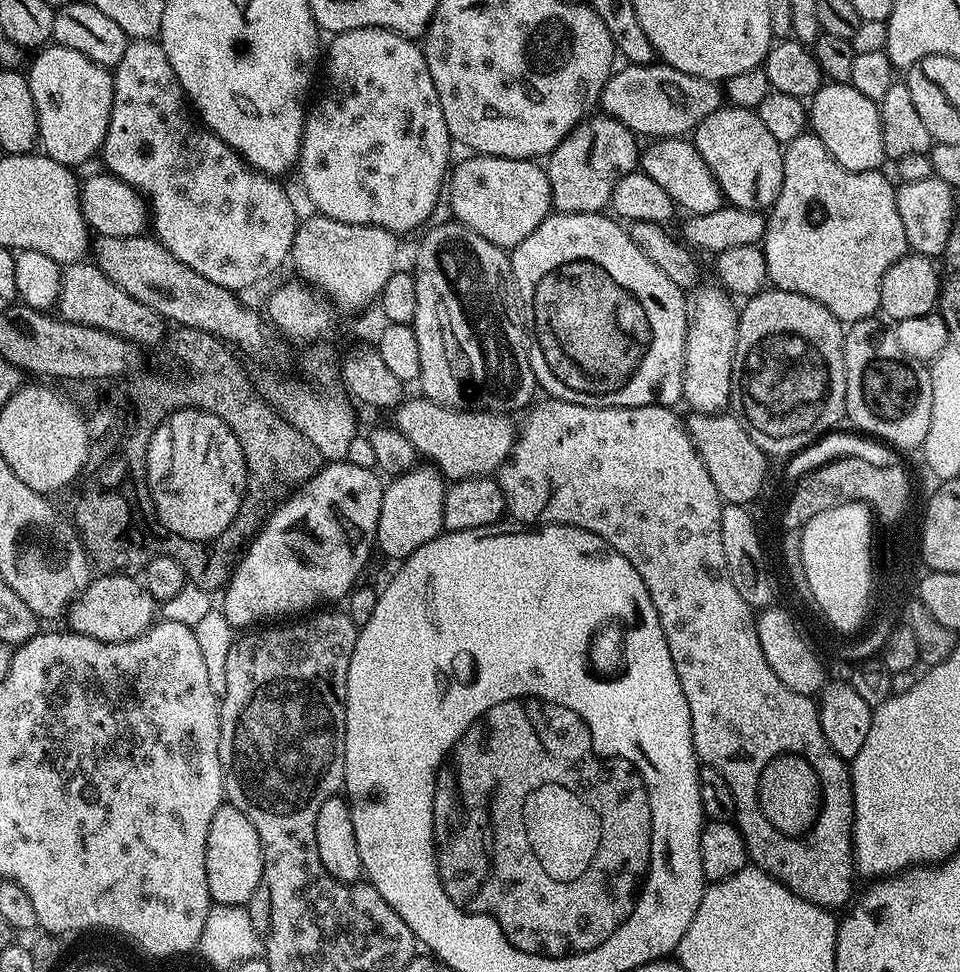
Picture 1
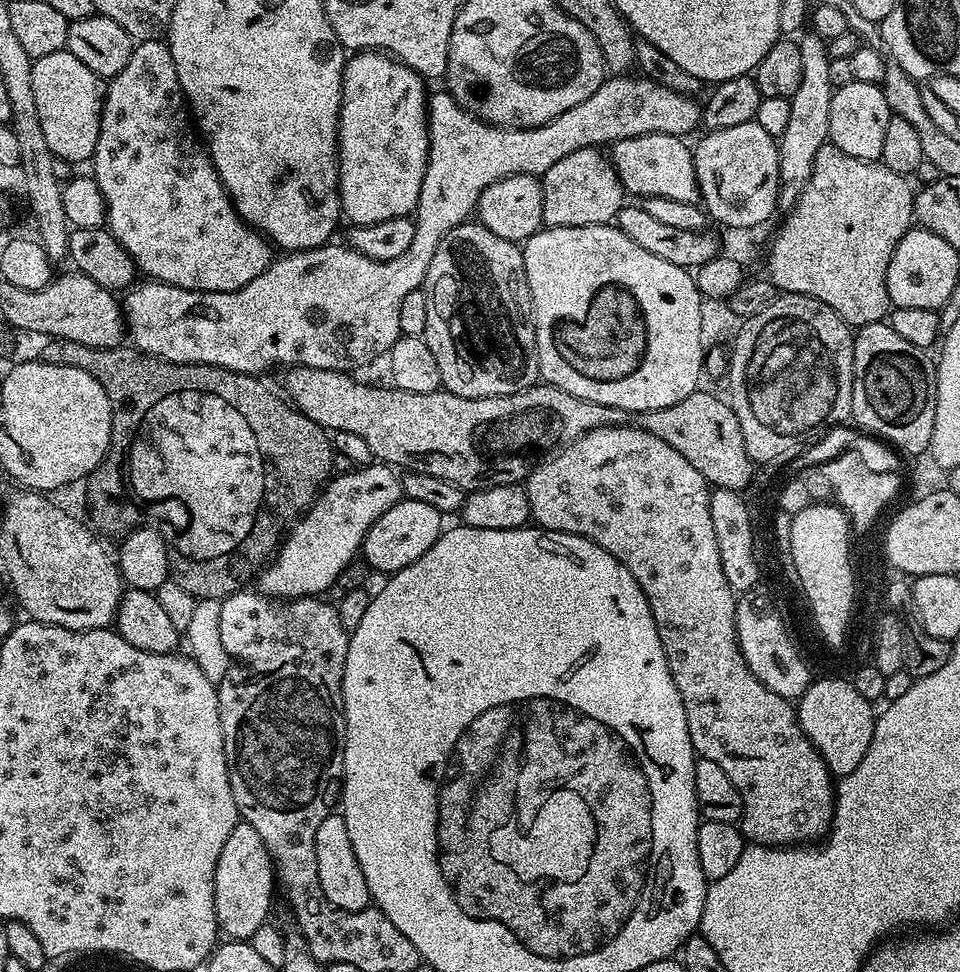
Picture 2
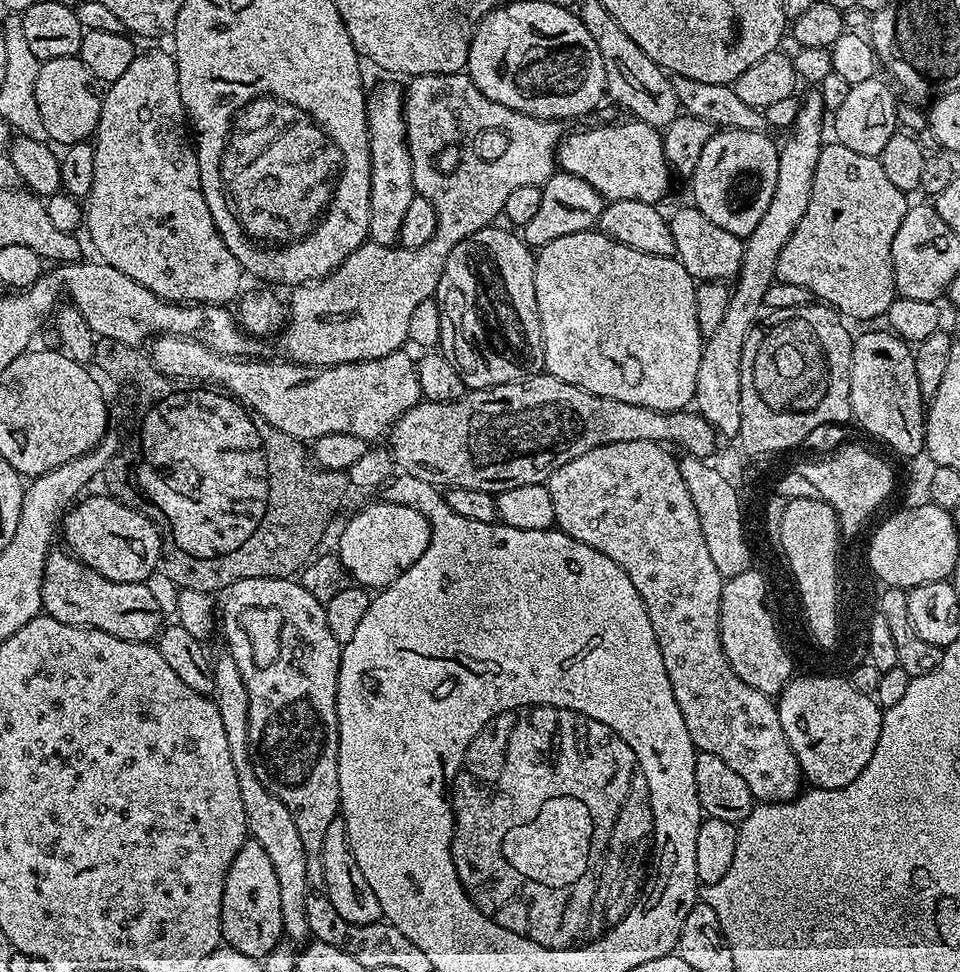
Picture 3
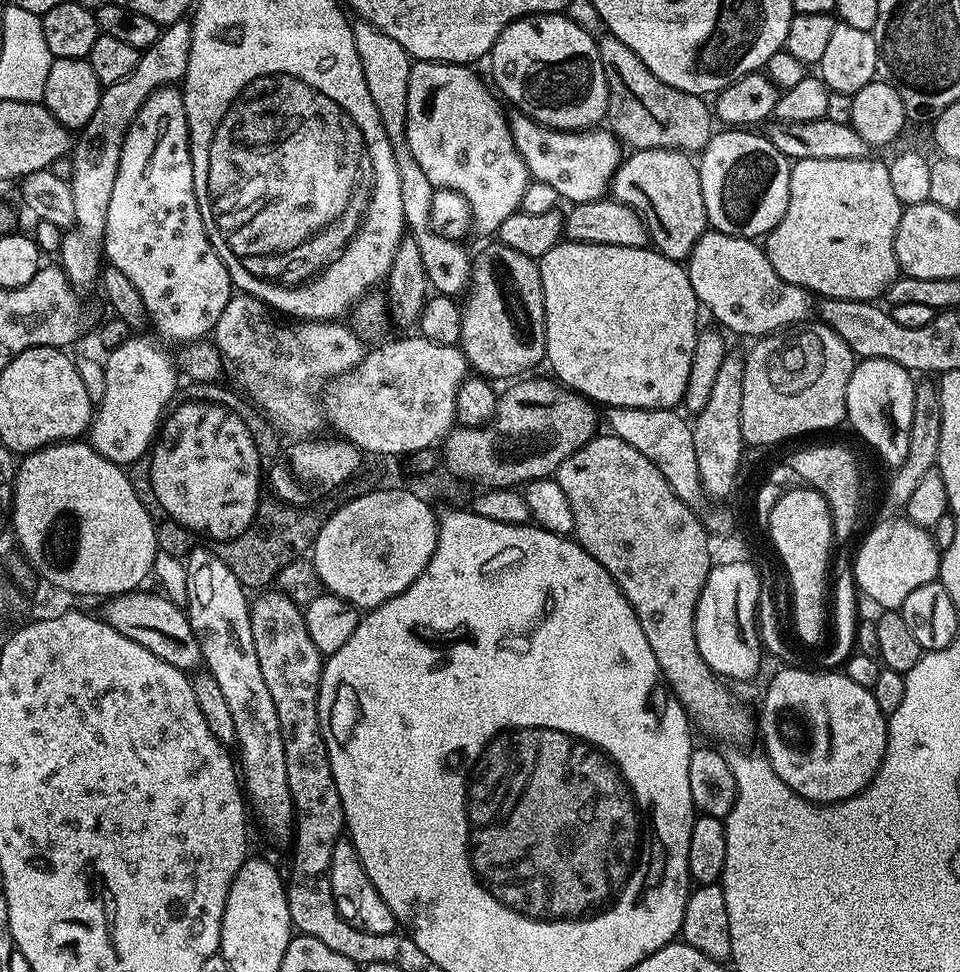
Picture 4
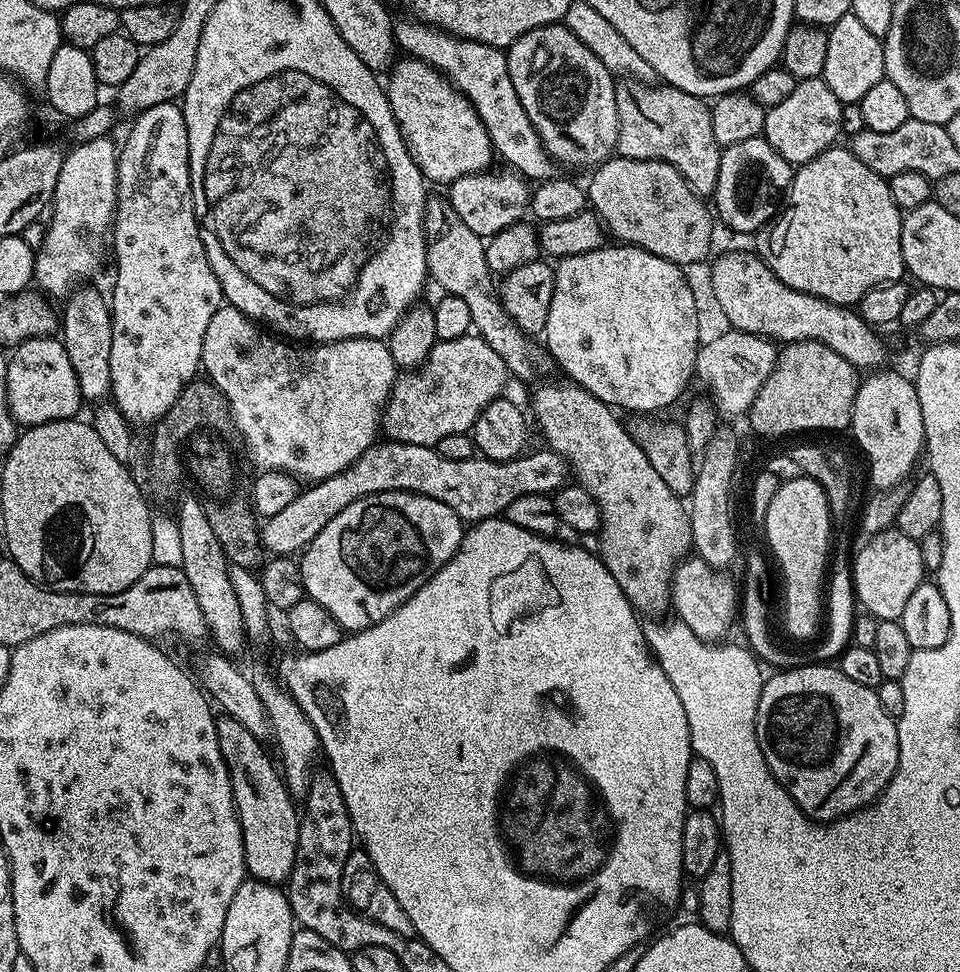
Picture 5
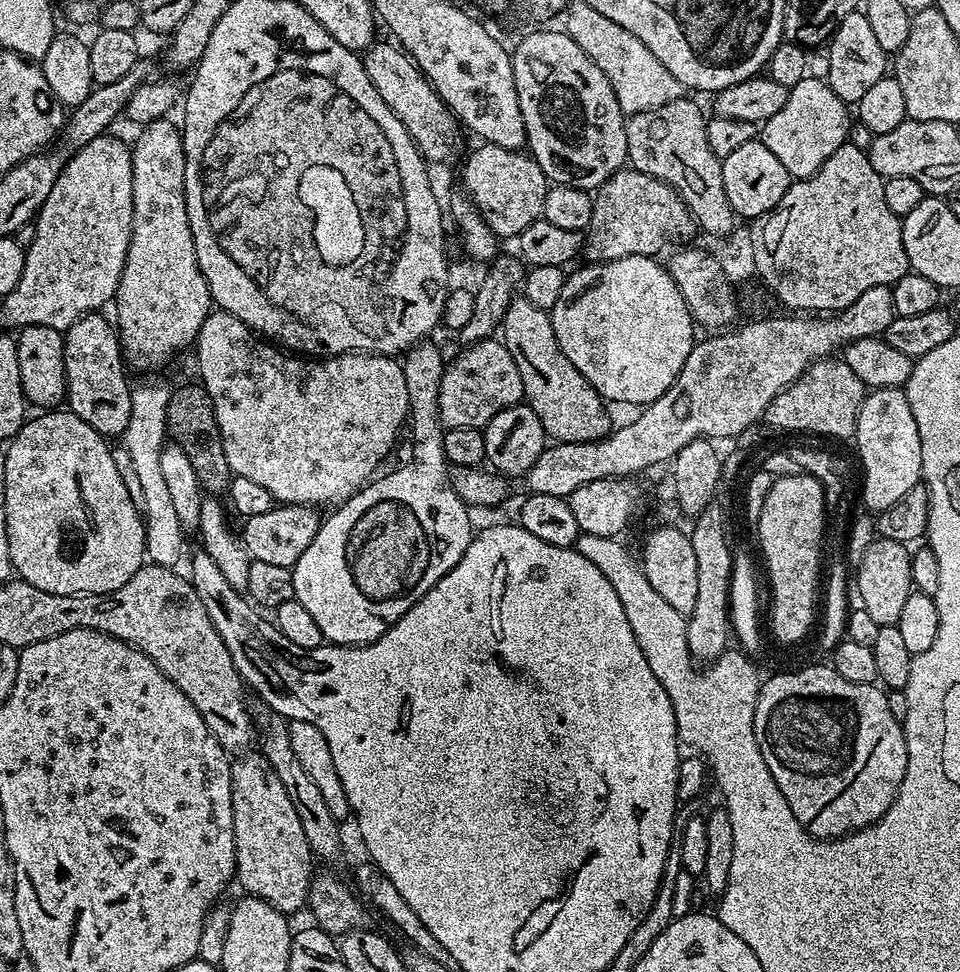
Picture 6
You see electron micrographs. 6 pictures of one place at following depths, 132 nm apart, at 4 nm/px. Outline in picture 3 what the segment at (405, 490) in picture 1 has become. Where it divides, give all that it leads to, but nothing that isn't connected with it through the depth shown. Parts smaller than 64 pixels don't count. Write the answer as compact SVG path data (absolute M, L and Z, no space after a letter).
M378 502L368 504L348 520L340 532L338 555L342 566L361 588L383 590L393 584L402 573L427 550L432 528L424 512L404 505Z

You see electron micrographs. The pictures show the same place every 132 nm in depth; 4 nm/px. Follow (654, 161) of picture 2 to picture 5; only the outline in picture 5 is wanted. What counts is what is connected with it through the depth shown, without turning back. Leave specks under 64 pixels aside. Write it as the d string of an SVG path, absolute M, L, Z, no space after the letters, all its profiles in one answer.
M407 22L394 28L396 43L409 57L425 60L451 80L460 92L476 107L478 118L486 126L492 139L495 155L500 156L521 177L532 182L547 180L553 175L554 160L544 148L540 135L534 130L518 94L514 82L510 82L510 70L505 49L486 46L477 40L461 40L428 26Z

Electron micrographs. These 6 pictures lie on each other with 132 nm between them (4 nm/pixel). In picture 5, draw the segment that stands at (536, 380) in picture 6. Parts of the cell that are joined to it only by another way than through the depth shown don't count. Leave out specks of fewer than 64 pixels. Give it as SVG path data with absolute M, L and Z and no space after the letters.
M548 382L533 392L536 393L532 396L532 406L544 419L544 432L548 435L547 447L552 450L559 449L565 461L575 471L576 468L580 471L574 476L575 483L584 488L596 504L596 511L599 513L598 555L604 561L606 570L614 574L614 582L622 586L622 594L626 594L637 613L664 612L667 608L669 611L672 604L672 580L676 569L693 551L692 527L688 521L685 501L677 496L674 490L670 490L666 482L662 482L658 470L650 466L650 458L646 458L643 450L636 447L636 439L631 431L625 425L623 428L611 416L613 413L609 405L594 398L585 388L568 382L558 390Z

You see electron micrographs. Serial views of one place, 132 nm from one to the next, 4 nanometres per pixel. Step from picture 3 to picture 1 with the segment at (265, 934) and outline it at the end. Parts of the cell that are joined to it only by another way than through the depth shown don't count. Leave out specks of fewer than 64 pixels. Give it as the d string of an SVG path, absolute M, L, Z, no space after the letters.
M221 804L210 822L210 834L206 838L206 882L212 895L213 905L247 905L248 899L262 888L264 859L258 842L258 830L234 805Z

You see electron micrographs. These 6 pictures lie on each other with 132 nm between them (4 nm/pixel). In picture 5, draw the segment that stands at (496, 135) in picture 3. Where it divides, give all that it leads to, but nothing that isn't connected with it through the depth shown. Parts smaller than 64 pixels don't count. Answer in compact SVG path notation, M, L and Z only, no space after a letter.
M403 59L391 65L392 78L386 82L386 91L404 145L421 172L429 181L437 180L441 186L463 176L483 173L487 169L484 167L494 160L494 149L476 107L443 72L432 68L425 60Z

